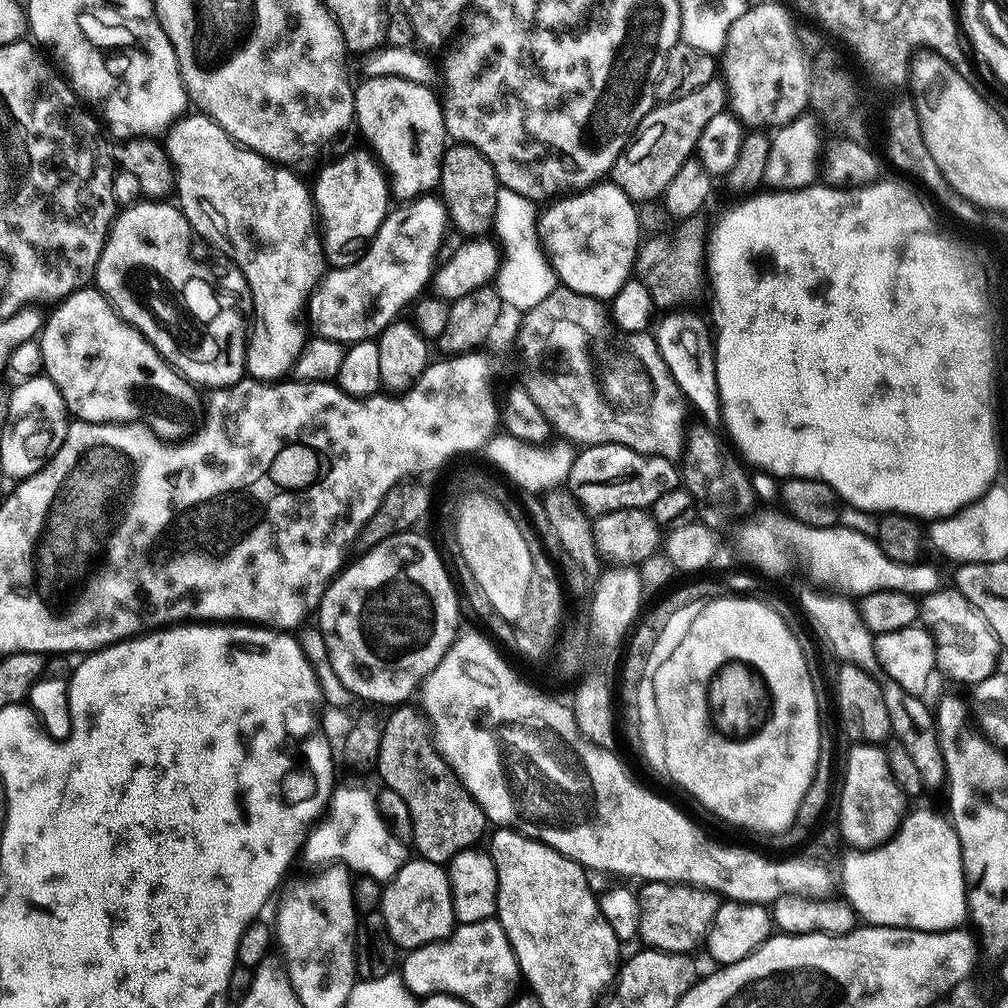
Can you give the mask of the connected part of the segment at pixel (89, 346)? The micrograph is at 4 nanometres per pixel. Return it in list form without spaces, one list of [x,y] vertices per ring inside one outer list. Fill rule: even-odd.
[[[79,288],[53,308],[38,336],[42,372],[58,386],[69,413],[91,424],[144,421],[165,438],[179,437],[184,428],[179,416],[196,396],[194,385],[167,364],[145,336],[121,319],[99,288]]]

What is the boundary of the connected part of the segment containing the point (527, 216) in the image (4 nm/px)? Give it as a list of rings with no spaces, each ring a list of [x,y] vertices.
[[[501,186],[498,190],[494,236],[502,249],[502,261],[494,287],[500,295],[501,305],[508,307],[509,304],[517,308],[520,314],[538,306],[538,302],[542,302],[542,298],[549,296],[558,286],[556,274],[546,257],[546,250],[540,245],[540,236],[536,233],[537,219],[538,208],[533,201],[525,198],[515,187]]]

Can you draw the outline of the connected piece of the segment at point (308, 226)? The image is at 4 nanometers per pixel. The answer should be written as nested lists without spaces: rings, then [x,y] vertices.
[[[185,114],[168,129],[163,137],[162,143],[164,151],[168,153],[168,160],[172,163],[176,173],[176,182],[174,185],[175,195],[180,195],[178,199],[178,207],[183,212],[184,217],[188,220],[188,225],[192,227],[193,233],[197,237],[200,236],[204,240],[209,240],[222,255],[228,256],[232,252],[232,260],[240,267],[240,272],[244,275],[244,280],[248,283],[248,292],[252,295],[252,308],[256,311],[256,316],[260,319],[260,324],[264,328],[260,328],[257,332],[249,331],[246,336],[246,347],[244,350],[244,362],[246,372],[251,379],[266,380],[269,382],[279,381],[281,378],[287,377],[291,373],[292,366],[298,354],[304,349],[304,341],[306,333],[304,333],[305,325],[302,323],[302,313],[305,311],[308,303],[308,298],[313,290],[320,285],[320,279],[324,277],[326,271],[326,261],[324,258],[324,245],[322,243],[321,233],[318,231],[318,217],[314,211],[312,203],[312,193],[309,185],[303,184],[298,177],[295,176],[291,167],[283,164],[273,164],[265,156],[259,156],[256,152],[251,152],[250,149],[244,148],[234,138],[230,138],[230,134],[226,134],[226,130],[222,130],[222,126],[218,126],[218,122],[214,122],[203,114]]]

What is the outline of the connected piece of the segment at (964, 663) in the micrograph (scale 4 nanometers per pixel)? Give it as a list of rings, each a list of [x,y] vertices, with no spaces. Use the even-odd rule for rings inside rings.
[[[941,588],[921,599],[921,623],[935,642],[936,667],[948,677],[962,683],[978,686],[997,669],[1001,647],[989,624],[968,599],[955,588]]]

